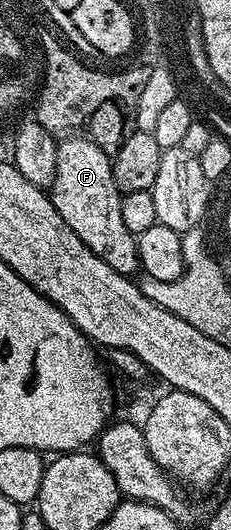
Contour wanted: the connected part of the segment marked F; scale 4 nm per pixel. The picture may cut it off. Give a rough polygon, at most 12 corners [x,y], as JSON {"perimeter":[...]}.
{"perimeter":[[91,139],[57,146],[49,194],[65,225],[131,277],[136,236],[111,161]]}

